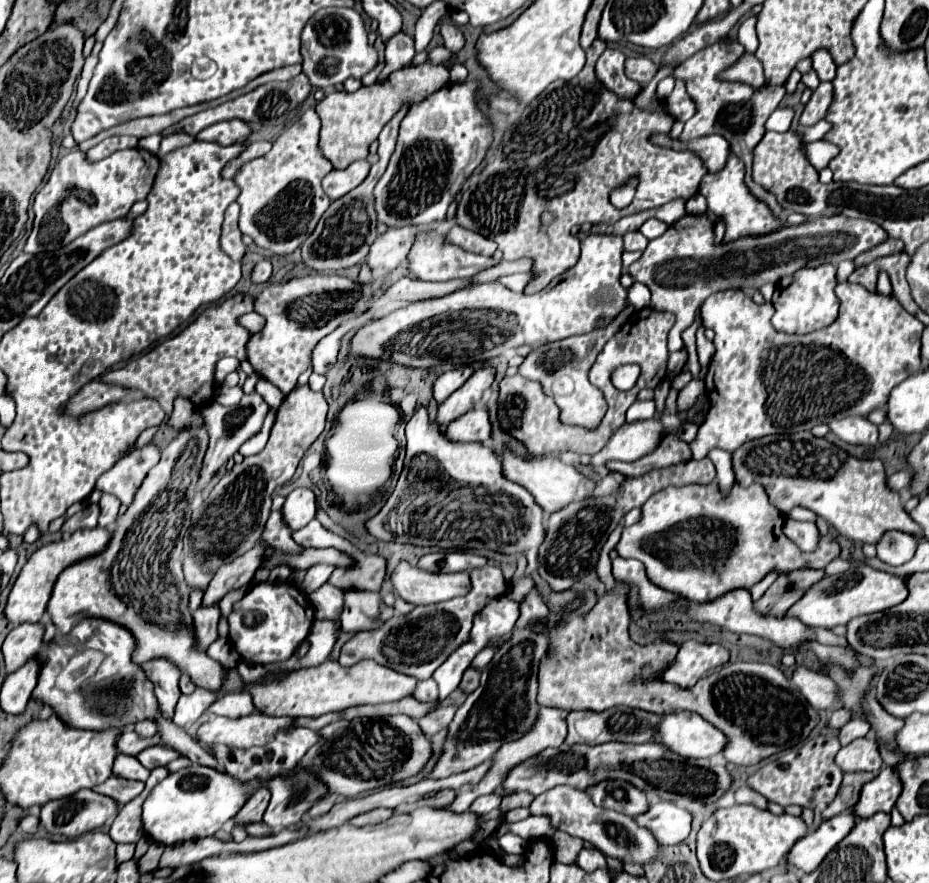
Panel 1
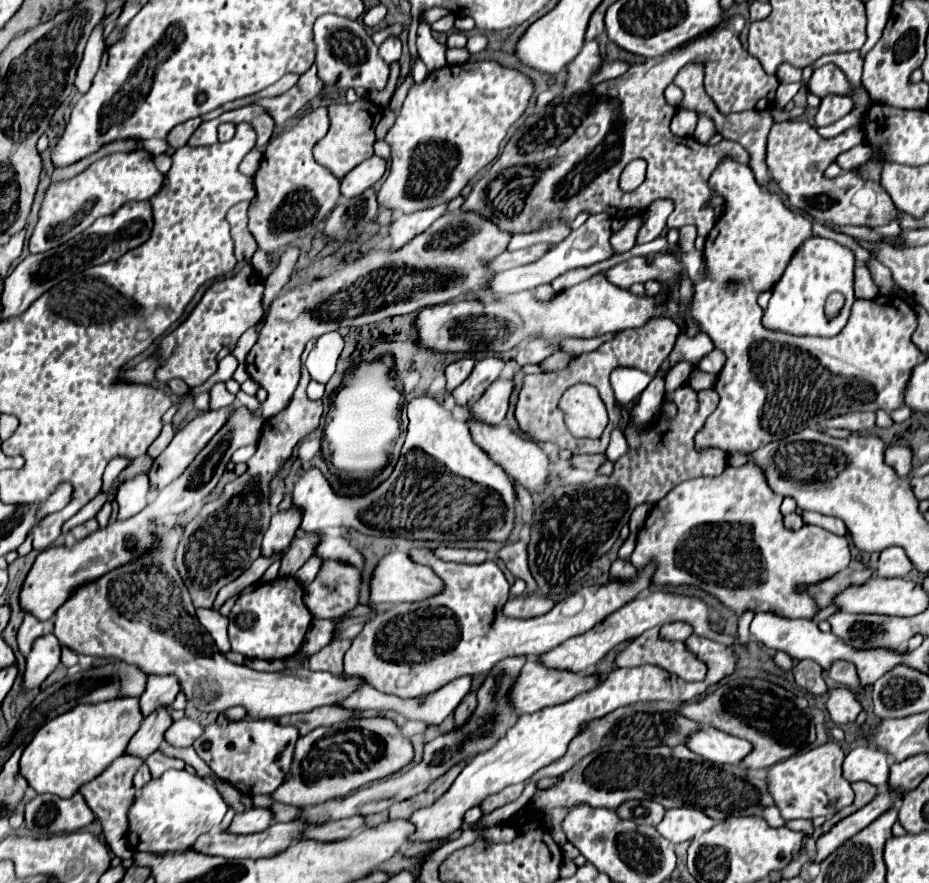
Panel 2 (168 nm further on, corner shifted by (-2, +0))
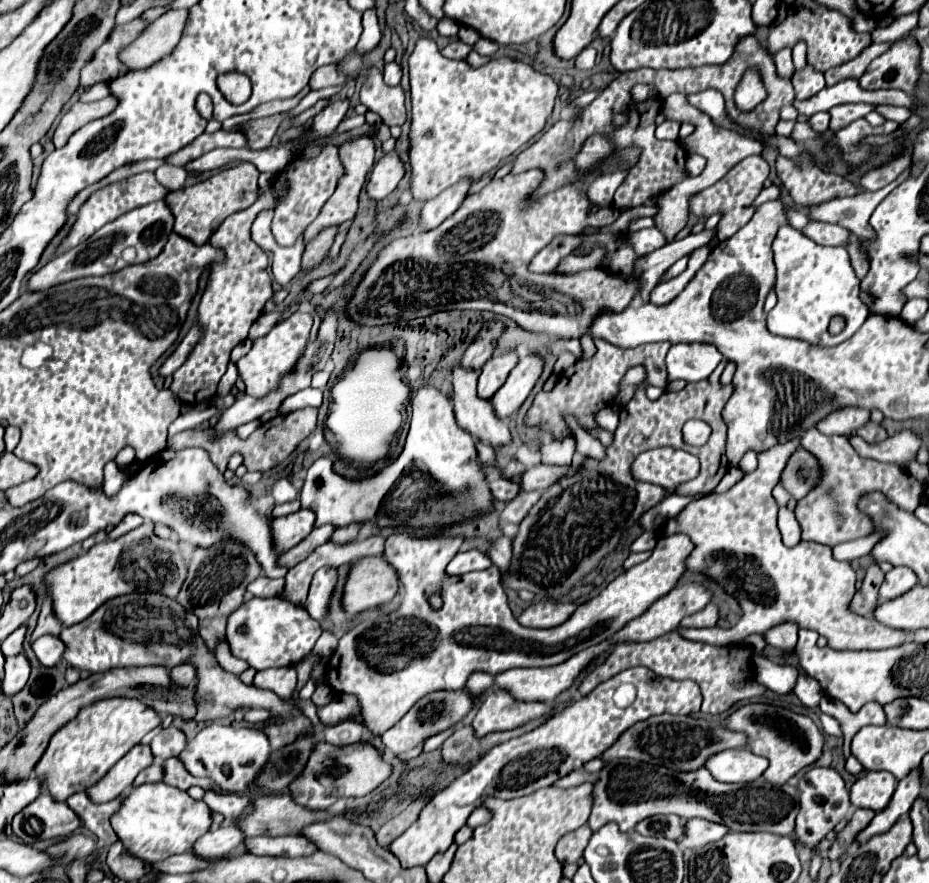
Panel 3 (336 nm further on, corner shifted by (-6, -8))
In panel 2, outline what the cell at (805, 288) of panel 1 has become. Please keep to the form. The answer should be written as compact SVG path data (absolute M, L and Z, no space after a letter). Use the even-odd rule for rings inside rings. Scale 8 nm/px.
M812 236L802 244L802 250L790 260L782 278L774 284L772 298L762 318L764 326L768 330L788 332L796 336L836 336L846 324L850 306L854 302L852 276L854 276L854 254L834 240ZM832 292L842 292L846 296L846 302L836 316L828 318L824 312L824 304Z

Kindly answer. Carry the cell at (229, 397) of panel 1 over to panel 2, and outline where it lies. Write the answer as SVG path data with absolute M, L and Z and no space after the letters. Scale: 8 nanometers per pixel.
M218 382L218 384L212 386L212 390L210 390L210 410L226 408L226 406L232 406L234 402L236 402L236 396L226 390L224 382Z

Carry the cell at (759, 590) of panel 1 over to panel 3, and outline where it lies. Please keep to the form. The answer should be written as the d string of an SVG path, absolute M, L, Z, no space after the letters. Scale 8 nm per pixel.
M754 656L756 666L756 680L770 688L776 694L792 694L796 680L798 680L798 668L792 664L774 664L768 658Z

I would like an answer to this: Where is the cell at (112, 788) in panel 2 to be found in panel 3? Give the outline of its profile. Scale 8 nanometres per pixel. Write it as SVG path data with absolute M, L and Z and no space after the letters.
M78 792L78 794L72 794L66 804L76 812L76 816L82 820L82 826L86 826L90 832L96 834L98 838L98 844L108 848L110 844L114 844L118 838L116 834L112 834L112 826L110 826L110 816L116 812L116 806L120 804L120 798L118 796L116 800L112 802L106 802L106 804L92 804L88 800L88 796L84 792Z

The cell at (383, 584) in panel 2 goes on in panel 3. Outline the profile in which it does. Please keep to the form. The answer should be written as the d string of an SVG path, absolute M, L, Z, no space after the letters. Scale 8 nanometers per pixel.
M360 558L352 562L344 590L342 608L346 614L358 614L366 608L392 602L398 592L398 574L386 558Z

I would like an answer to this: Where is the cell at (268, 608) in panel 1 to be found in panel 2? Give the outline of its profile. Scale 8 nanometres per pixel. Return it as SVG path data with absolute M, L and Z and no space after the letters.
M276 578L272 582L256 586L244 596L238 596L236 604L232 606L228 626L232 650L250 660L282 660L294 656L312 622L312 614L304 606L302 596L304 588L296 578Z

